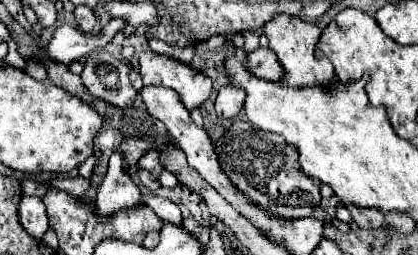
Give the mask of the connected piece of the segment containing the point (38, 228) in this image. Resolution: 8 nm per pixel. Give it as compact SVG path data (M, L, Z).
M23 197L19 203L19 223L31 235L41 239L49 227L45 205L39 197Z

